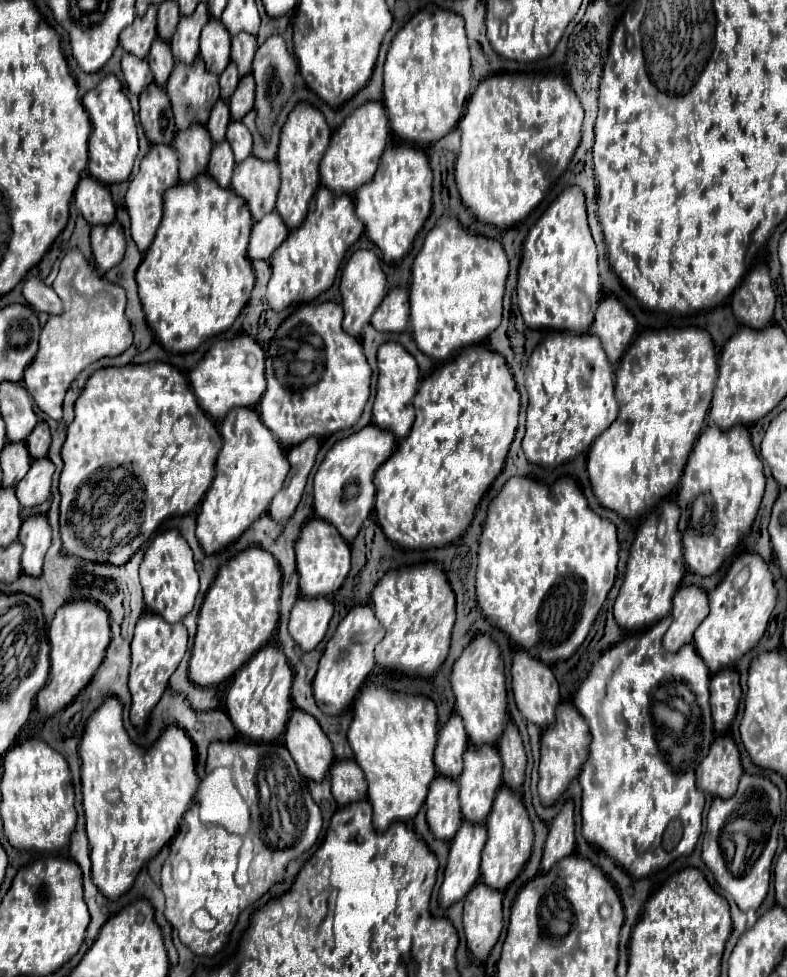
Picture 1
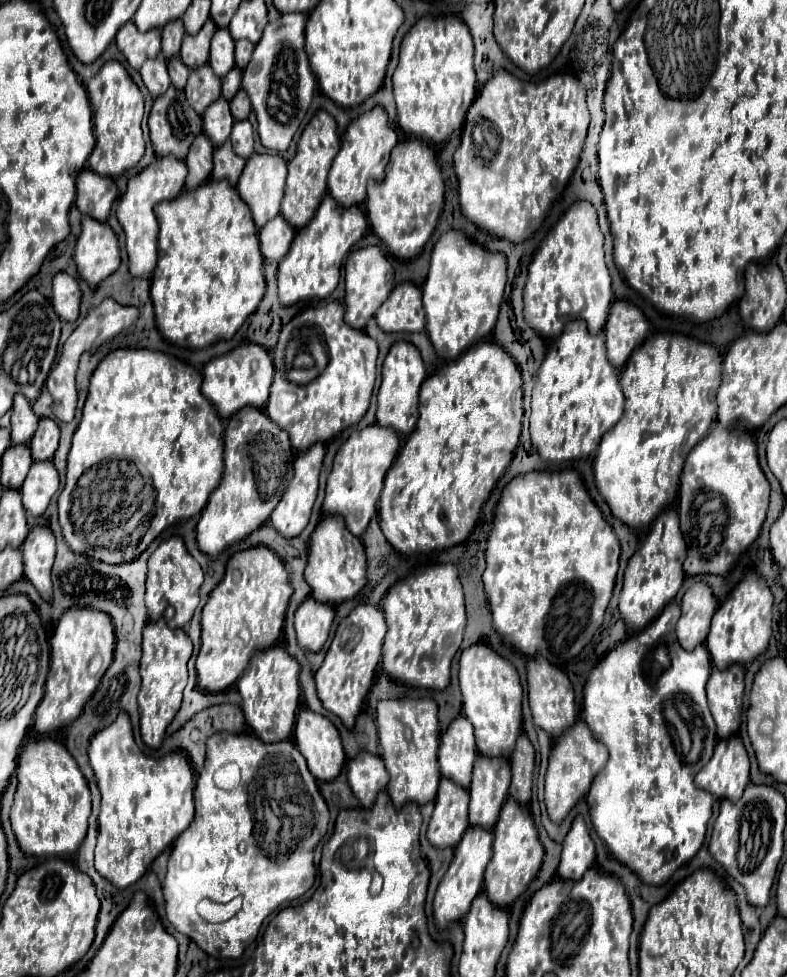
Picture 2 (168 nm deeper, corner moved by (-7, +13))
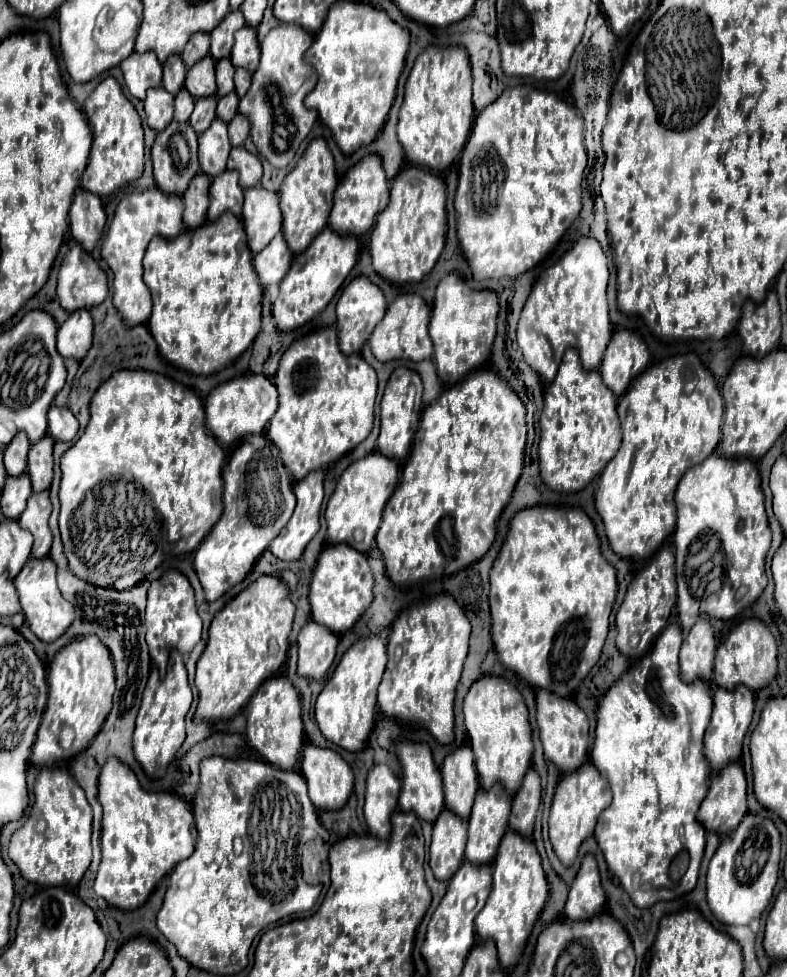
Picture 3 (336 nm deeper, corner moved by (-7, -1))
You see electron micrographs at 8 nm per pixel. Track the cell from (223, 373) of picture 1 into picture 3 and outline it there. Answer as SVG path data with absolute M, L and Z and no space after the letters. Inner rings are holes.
M241 375L211 391L205 403L205 425L211 435L225 447L251 433L265 433L267 423L279 407L277 389L265 375Z

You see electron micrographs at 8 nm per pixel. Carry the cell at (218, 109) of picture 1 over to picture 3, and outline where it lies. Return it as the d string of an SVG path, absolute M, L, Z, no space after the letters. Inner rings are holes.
M215 119L211 127L203 135L199 135L201 171L209 177L223 173L229 151L231 151L231 145L227 139L227 125L221 119Z

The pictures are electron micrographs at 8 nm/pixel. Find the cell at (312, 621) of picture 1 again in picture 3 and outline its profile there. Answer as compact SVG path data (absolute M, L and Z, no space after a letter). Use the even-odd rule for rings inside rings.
M309 621L299 633L299 675L305 679L323 681L333 665L337 643L337 635L331 635L327 627Z

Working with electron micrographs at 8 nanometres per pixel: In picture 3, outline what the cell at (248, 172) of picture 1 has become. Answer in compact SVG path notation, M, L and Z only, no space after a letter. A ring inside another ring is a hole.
M263 187L245 191L243 227L247 233L247 245L253 255L259 253L281 231L281 223L283 215L277 193L271 193Z

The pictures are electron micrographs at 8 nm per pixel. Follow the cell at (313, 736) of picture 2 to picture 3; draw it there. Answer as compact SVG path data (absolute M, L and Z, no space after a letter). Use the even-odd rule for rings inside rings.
M307 743L305 749L303 749L301 773L307 779L309 799L311 799L311 803L315 803L315 809L319 809L319 811L339 811L347 803L347 799L353 791L353 771L351 771L351 767L341 759L339 753L335 753L331 749L311 747L311 743Z

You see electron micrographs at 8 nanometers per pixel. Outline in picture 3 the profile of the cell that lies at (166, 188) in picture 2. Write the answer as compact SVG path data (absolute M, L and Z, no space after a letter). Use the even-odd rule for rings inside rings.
M159 187L129 193L115 209L115 217L107 227L101 243L101 259L113 273L113 307L123 319L125 327L145 325L151 315L151 297L143 283L143 255L153 237L173 239L183 231L183 199L177 195L165 195Z

